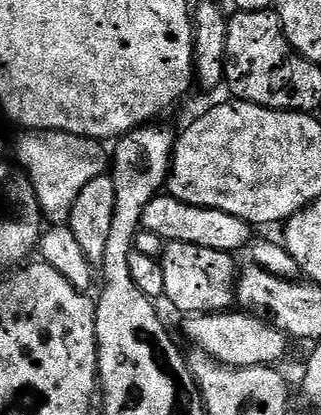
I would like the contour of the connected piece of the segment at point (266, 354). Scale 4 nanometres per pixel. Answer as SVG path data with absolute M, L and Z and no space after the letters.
M239 310L226 312L201 312L187 317L184 336L192 343L191 347L204 352L211 360L231 368L258 368L279 365L279 360L288 352L289 337L273 328L259 316L249 316Z

